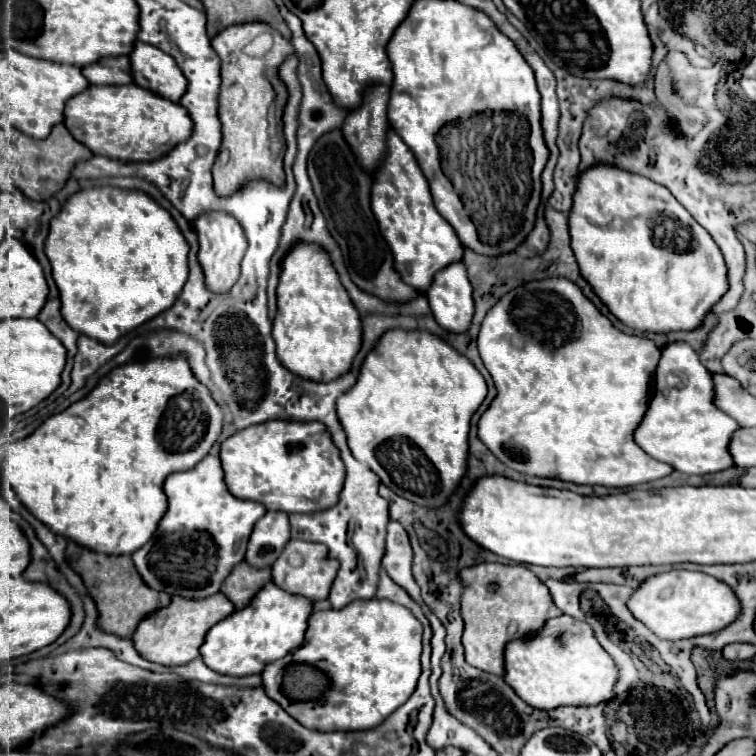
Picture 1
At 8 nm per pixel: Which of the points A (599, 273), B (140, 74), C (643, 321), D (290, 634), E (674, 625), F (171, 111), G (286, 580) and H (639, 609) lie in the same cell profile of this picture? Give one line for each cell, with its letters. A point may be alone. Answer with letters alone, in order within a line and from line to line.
A C
B
D
E H
F
G

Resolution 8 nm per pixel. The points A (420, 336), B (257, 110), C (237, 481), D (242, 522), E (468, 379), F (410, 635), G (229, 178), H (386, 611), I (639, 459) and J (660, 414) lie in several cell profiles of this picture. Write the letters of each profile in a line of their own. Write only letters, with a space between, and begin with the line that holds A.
A E
B G
C
D
F H
I
J

